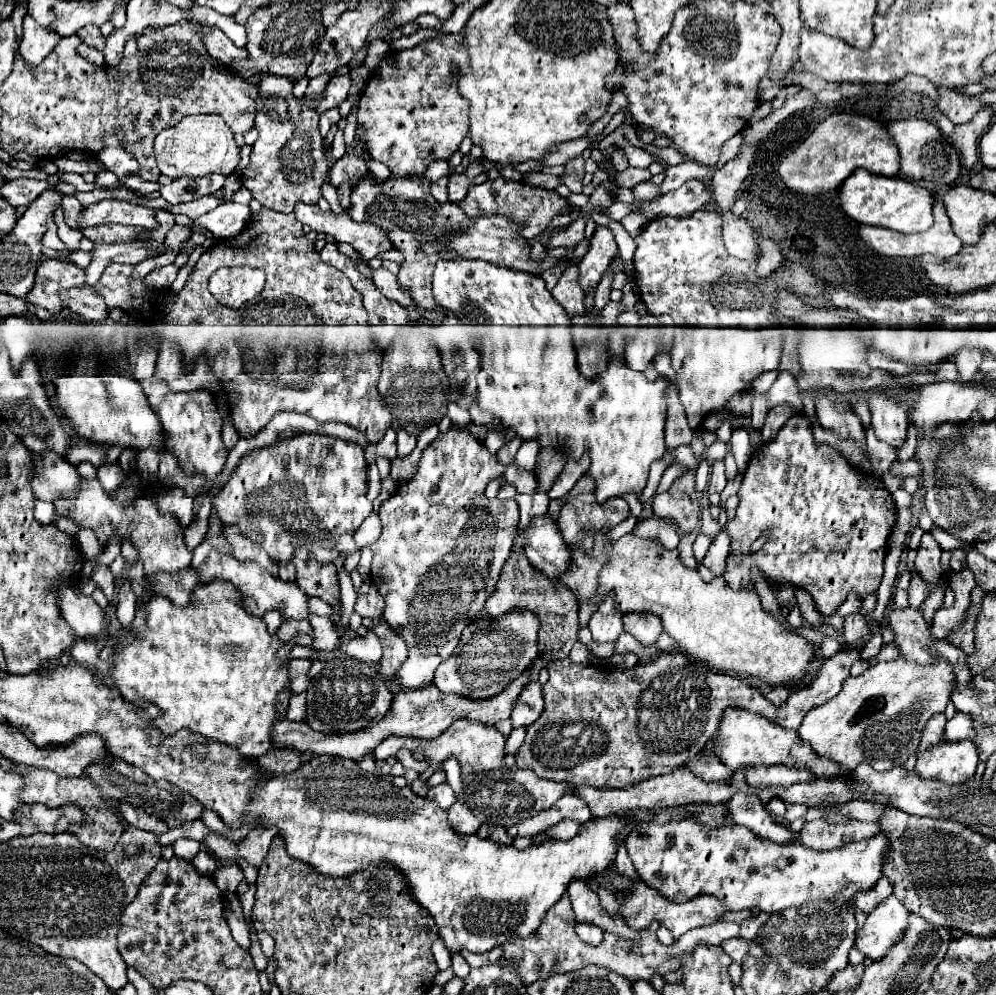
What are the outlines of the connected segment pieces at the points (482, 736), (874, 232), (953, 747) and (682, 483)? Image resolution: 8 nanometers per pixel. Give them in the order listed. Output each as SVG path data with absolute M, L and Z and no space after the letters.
M459 719L455 721L451 727L447 727L441 735L433 737L433 739L415 739L415 737L387 737L383 739L375 751L373 757L375 759L385 759L395 755L401 747L409 749L409 751L423 751L425 755L425 763L429 767L441 769L443 763L449 757L455 757L461 765L473 765L473 767L481 767L485 771L489 769L501 769L503 767L503 755L505 755L505 737L493 727L493 725L483 725L483 723L471 723L467 719Z
M935 203L933 205L933 215L935 215L935 223L923 231L923 233L911 233L911 235L903 235L903 233L897 233L897 231L891 231L891 229L883 229L883 227L871 227L871 225L859 225L857 229L857 235L861 239L861 243L865 247L869 247L871 251L875 251L877 255L885 255L885 257L919 257L923 253L931 253L939 259L947 259L947 257L953 257L961 247L963 243L959 241L959 237L951 231L951 223L949 223L949 217L945 213L945 207L943 203Z
M971 741L939 743L917 757L915 771L923 779L937 779L957 785L975 775L979 763L977 747Z
M687 469L669 491L653 497L655 517L673 519L681 533L689 533L699 523L699 499L695 499L695 469Z

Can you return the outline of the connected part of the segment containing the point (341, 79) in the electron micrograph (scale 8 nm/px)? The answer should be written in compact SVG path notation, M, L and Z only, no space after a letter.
M339 73L339 75L333 75L331 81L327 83L327 89L325 89L325 99L321 101L321 105L317 107L319 113L339 105L347 95L349 95L349 89L351 89L351 75L349 73Z

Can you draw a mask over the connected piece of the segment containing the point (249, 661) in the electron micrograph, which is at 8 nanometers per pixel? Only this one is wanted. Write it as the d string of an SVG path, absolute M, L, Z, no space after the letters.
M217 579L211 581L211 583L207 583L207 585L197 587L195 593L193 593L193 603L191 603L189 607L177 607L177 605L173 605L167 597L155 595L155 597L149 601L149 605L147 605L145 609L137 609L135 621L129 625L129 629L123 629L123 633L119 635L119 645L117 645L115 665L113 665L113 679L115 679L115 685L119 687L119 691L121 691L121 695L123 695L125 701L133 703L135 707L139 707L139 705L143 705L143 703L153 703L153 705L159 707L159 717L153 721L153 725L157 725L165 735L173 735L173 733L177 733L179 729L189 729L189 731L193 731L193 733L203 735L203 737L209 739L209 741L219 741L219 743L223 743L223 745L237 747L237 749L241 751L241 755L245 755L245 757L255 757L255 759L257 759L257 757L261 757L267 749L273 747L273 733L271 733L271 731L273 731L273 725L279 721L277 709L275 709L277 697L279 697L279 693L281 693L283 689L289 691L291 679L289 679L289 661L283 661L283 663L281 663L281 661L275 657L275 653L277 653L285 643L279 639L277 633L271 635L271 633L267 631L263 619L249 615L249 613L245 611L245 607L241 605L241 601L243 601L243 595L241 595L241 591L239 591L235 585L231 585L231 583L227 583L227 581L217 581Z

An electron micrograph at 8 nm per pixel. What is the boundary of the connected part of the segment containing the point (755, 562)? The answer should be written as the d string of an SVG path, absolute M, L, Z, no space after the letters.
M793 415L793 417L779 429L779 433L777 433L777 437L775 437L773 441L763 443L763 445L753 453L753 457L751 457L751 461L749 461L749 465L747 465L745 477L743 477L743 485L741 485L741 489L739 489L739 493L737 493L737 495L739 495L739 505L737 505L737 509L735 509L735 517L729 519L729 521L725 523L723 529L725 529L725 531L729 533L729 537L731 537L731 551L745 551L745 549L749 549L749 547L753 545L753 541L755 541L767 527L773 527L773 535L771 535L769 541L763 545L763 549L759 549L759 551L755 551L755 553L751 553L751 551L743 553L743 559L741 559L741 567L743 567L743 569L731 567L731 569L727 569L727 571L723 573L723 579L727 581L727 585L729 585L731 589L753 589L753 581L747 577L747 571L751 573L753 569L757 569L757 571L763 573L763 577L765 577L771 585L791 585L791 587L805 589L805 591L813 597L815 609L817 609L821 615L831 615L831 613L845 601L845 597L847 597L847 593L849 593L851 589L857 591L859 597L867 597L867 595L873 593L873 591L877 589L877 585L881 583L883 559L885 559L885 545L887 545L887 537L891 535L893 525L895 525L895 503L893 503L889 491L883 487L883 483L881 483L879 477L875 477L875 475L869 477L869 475L859 473L857 469L853 469L853 467L849 465L849 461L847 461L835 447L829 447L829 445L815 445L815 443L813 443L813 433L811 433L811 423L805 421L805 419L809 419L809 417L807 417L807 415Z

